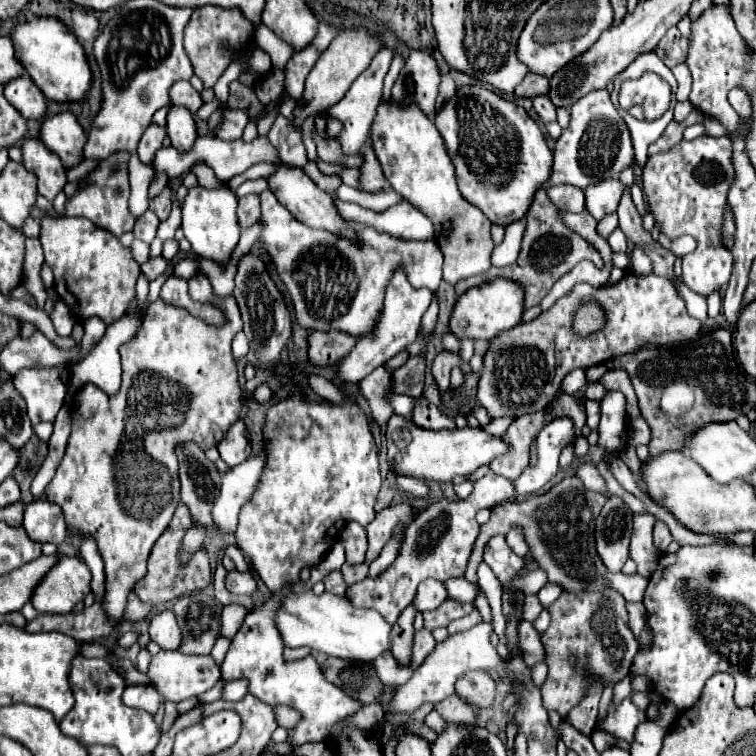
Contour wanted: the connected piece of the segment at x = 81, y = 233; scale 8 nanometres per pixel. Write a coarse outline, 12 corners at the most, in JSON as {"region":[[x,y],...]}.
{"region":[[42,218],[54,290],[76,320],[122,318],[140,266],[86,218]]}

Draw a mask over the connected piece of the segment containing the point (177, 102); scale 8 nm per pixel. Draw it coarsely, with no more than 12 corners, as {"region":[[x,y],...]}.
{"region":[[176,82],[170,88],[170,102],[192,114],[202,106],[200,94],[190,82]]}

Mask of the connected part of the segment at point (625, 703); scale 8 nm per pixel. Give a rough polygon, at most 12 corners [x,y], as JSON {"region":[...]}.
{"region":[[630,698],[610,702],[600,728],[632,742],[646,712]]}

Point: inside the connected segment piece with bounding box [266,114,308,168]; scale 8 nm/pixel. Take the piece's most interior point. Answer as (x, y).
(290, 147)

